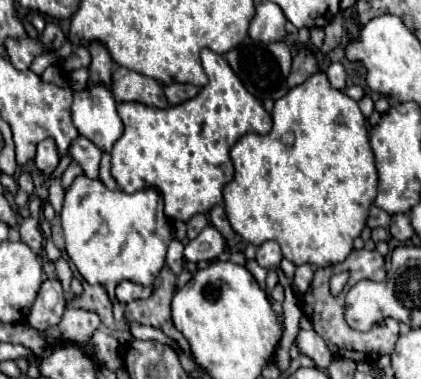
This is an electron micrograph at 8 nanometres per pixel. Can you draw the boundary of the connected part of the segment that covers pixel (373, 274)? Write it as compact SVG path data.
M352 250L350 256L338 264L338 268L342 270L350 270L350 282L348 286L352 286L354 282L360 282L364 278L370 280L384 280L386 278L386 268L384 268L384 258L372 250Z

